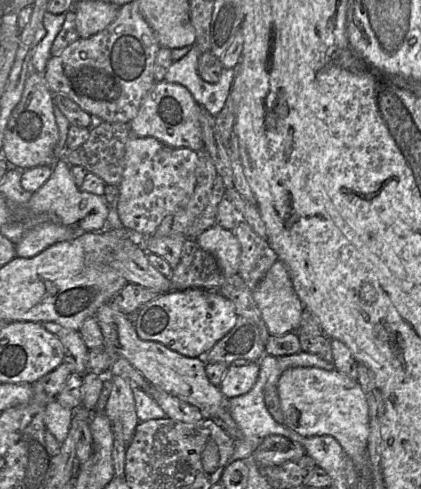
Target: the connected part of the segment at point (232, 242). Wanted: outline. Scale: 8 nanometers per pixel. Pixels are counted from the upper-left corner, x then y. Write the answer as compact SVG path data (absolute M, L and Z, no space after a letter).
M214 224L195 240L202 249L217 259L219 268L226 277L238 273L241 246L232 230Z

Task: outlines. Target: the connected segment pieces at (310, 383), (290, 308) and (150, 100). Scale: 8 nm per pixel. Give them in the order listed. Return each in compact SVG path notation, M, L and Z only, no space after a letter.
M295 367L282 372L276 387L285 427L305 437L330 435L340 443L345 454L350 459L367 450L369 435L368 404L357 381L352 380L336 369L324 370L315 367Z
M282 261L270 267L252 294L271 335L297 331L304 305Z
M165 80L156 82L144 97L137 116L130 121L131 134L138 137L153 137L173 148L204 150L204 141L199 123L200 105L189 90Z

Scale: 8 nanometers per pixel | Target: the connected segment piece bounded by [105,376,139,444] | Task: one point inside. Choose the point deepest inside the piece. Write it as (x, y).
(120, 407)

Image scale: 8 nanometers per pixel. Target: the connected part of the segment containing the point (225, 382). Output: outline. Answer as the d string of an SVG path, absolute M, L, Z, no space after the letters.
M249 362L244 366L229 365L226 370L219 389L227 398L246 394L251 390L259 376L259 362Z

